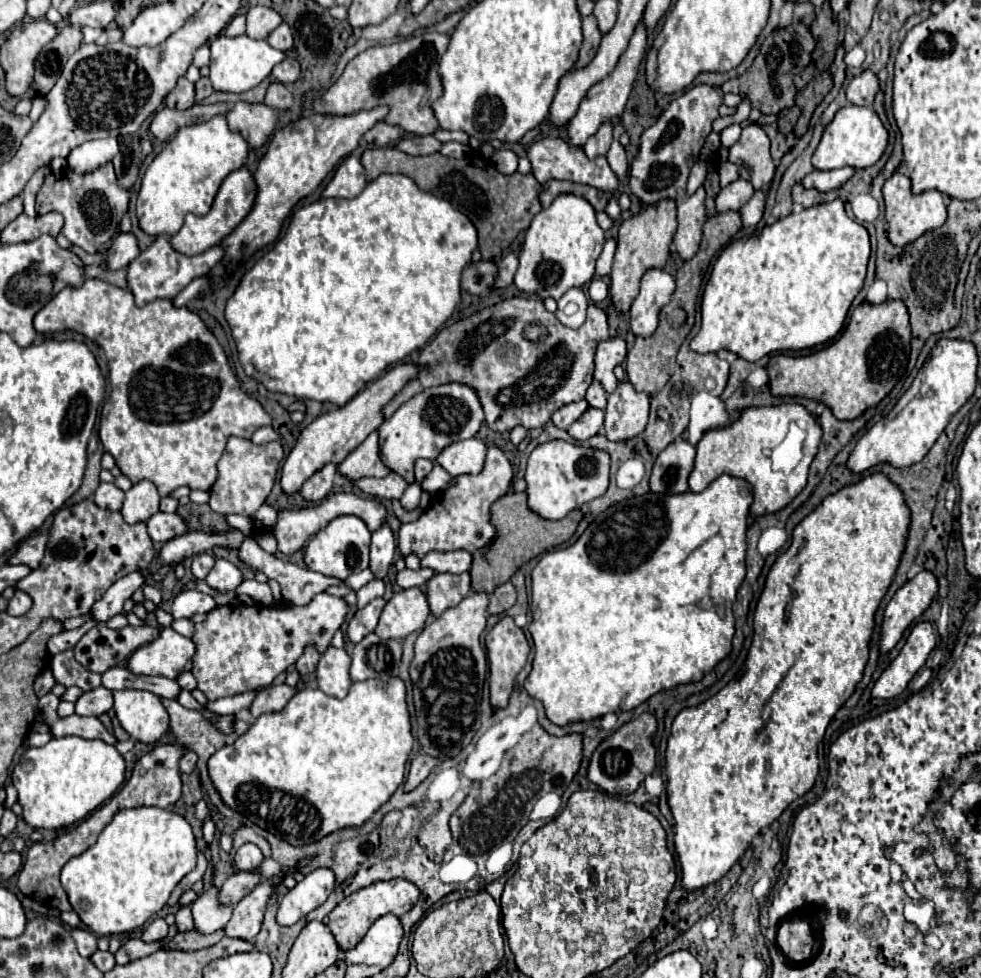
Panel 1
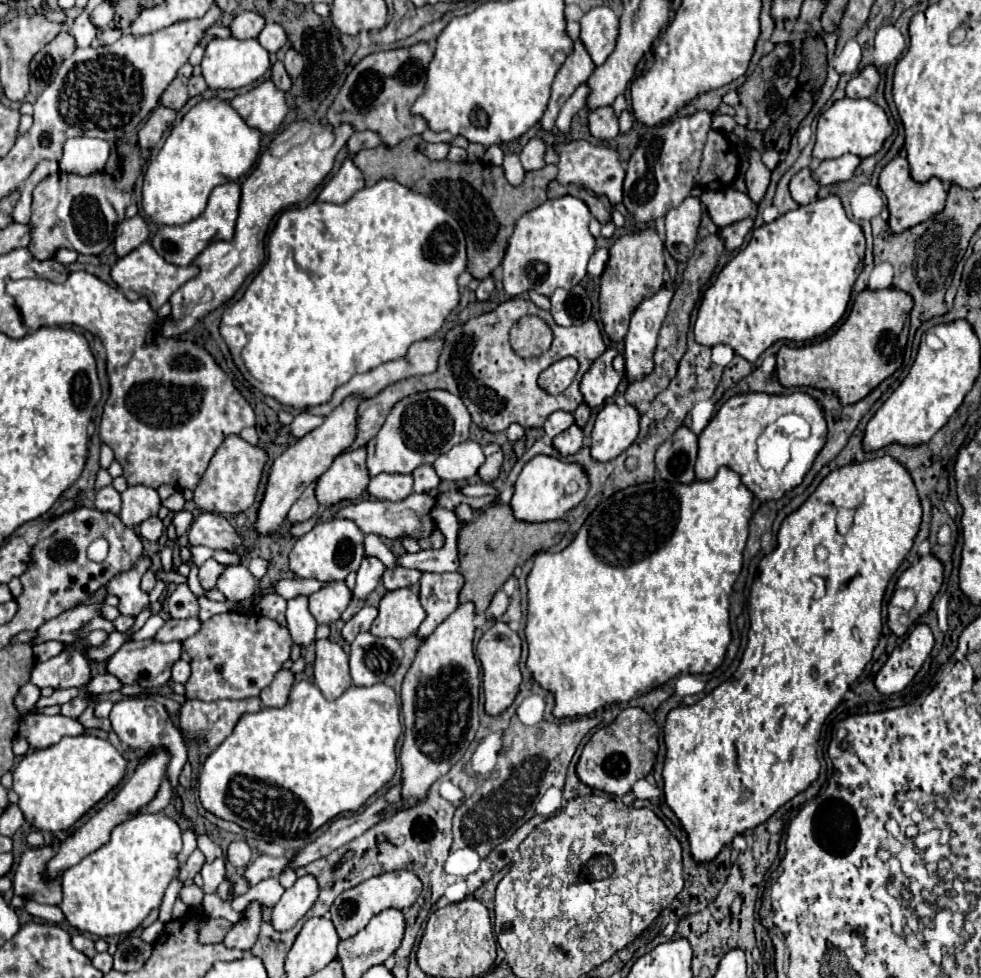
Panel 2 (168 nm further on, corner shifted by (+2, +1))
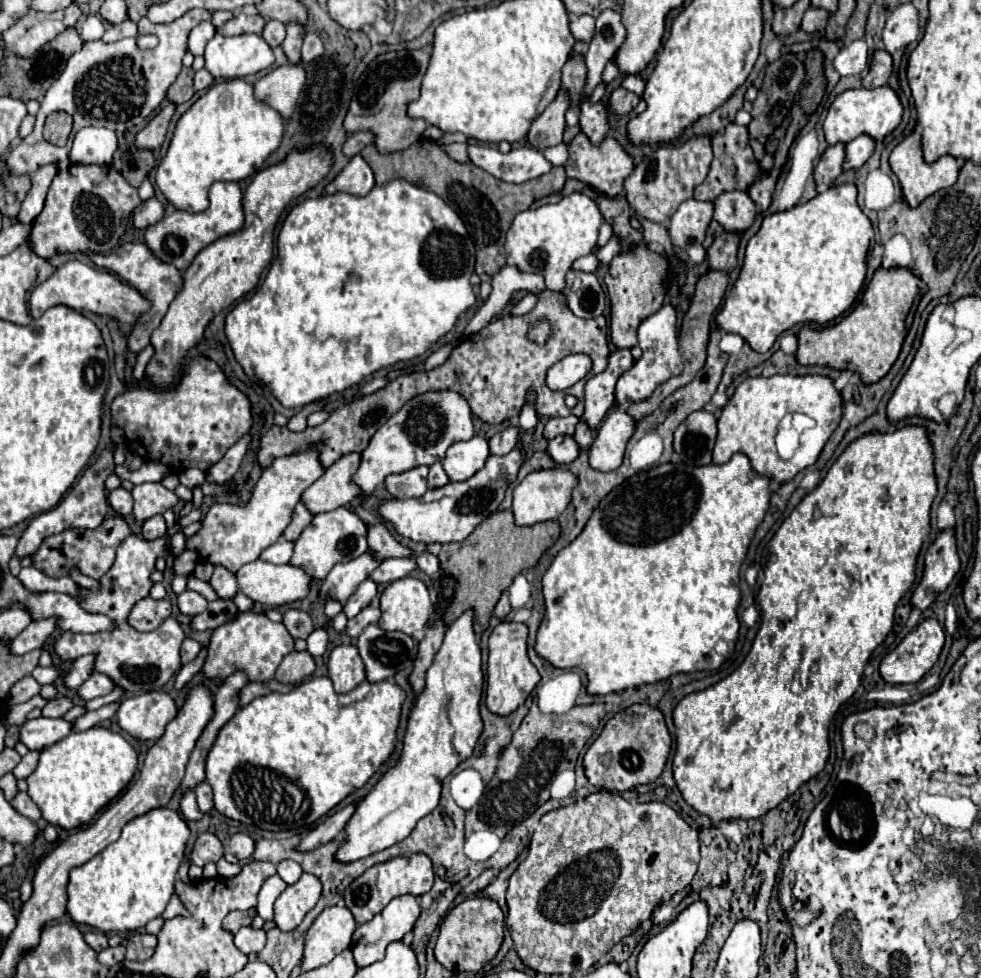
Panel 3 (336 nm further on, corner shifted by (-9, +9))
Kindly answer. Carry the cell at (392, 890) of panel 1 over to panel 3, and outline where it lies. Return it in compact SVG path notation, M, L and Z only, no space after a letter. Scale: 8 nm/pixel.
M411 854L411 858L391 858L387 862L375 864L365 870L359 878L355 878L349 888L345 890L345 904L353 912L357 924L369 922L375 914L379 914L393 898L403 894L421 896L429 892L433 886L433 864L425 854Z

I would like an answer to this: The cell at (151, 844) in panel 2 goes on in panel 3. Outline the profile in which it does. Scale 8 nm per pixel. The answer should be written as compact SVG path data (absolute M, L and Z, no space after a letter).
M155 808L131 820L119 840L83 866L71 870L67 912L73 922L87 924L101 932L127 932L141 930L149 920L161 916L173 896L173 884L187 840L189 828L175 810Z

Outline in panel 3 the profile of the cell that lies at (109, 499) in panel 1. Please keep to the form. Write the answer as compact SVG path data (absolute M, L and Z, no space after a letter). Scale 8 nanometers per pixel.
M117 488L109 494L109 504L111 508L115 510L115 514L119 516L129 516L133 512L133 500L131 500L131 494L123 488Z

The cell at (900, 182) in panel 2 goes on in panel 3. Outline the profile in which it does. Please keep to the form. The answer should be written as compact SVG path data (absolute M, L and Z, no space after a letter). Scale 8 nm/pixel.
M919 130L911 132L909 136L905 136L905 138L893 148L893 152L891 152L891 156L889 156L889 164L891 164L891 170L895 172L895 176L899 178L899 184L901 184L901 188L903 188L903 196L905 196L905 200L909 202L911 208L919 206L927 196L935 194L937 190L949 188L951 184L955 184L957 174L959 174L959 164L957 164L957 160L955 160L953 156L949 156L949 154L941 156L939 160L935 160L935 162L931 162L931 164L927 164L927 162L923 160L923 154L921 154L921 134L919 134Z

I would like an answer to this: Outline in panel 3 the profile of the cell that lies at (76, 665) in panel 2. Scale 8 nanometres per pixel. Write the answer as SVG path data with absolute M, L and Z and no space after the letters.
M37 666L33 672L31 672L31 676L39 682L39 684L53 684L53 680L59 676L59 670L55 670L55 668L41 668L41 666Z

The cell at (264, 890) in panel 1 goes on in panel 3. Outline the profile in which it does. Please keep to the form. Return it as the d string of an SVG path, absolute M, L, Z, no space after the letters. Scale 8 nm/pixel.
M251 926L241 928L235 934L235 946L247 956L261 952L265 946L265 930L253 930Z

